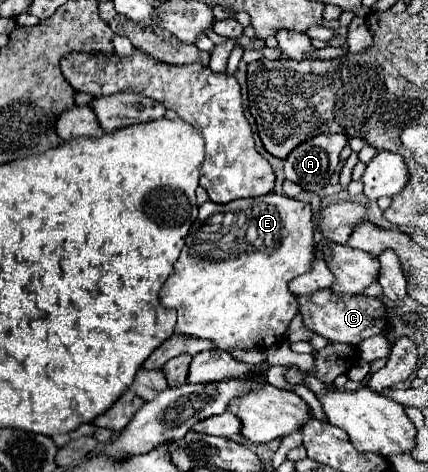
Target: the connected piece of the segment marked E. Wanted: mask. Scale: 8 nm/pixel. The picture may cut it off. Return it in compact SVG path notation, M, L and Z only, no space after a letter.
M271 192L267 196L261 198L245 198L245 200L235 200L229 204L215 204L211 200L207 200L201 208L199 208L199 216L195 220L195 224L191 226L189 238L185 248L181 250L179 260L175 262L175 272L167 278L163 290L161 290L161 304L167 308L175 308L177 310L177 326L175 332L177 334L185 334L185 336L199 336L199 338L209 338L215 342L215 348L219 350L231 350L231 348L269 348L273 344L277 344L279 340L285 338L285 332L289 328L289 322L299 314L299 302L297 296L289 290L289 282L309 270L313 270L313 262L317 260L315 256L315 228L317 222L313 218L311 212L311 204L297 200L297 198L287 198L283 194Z

